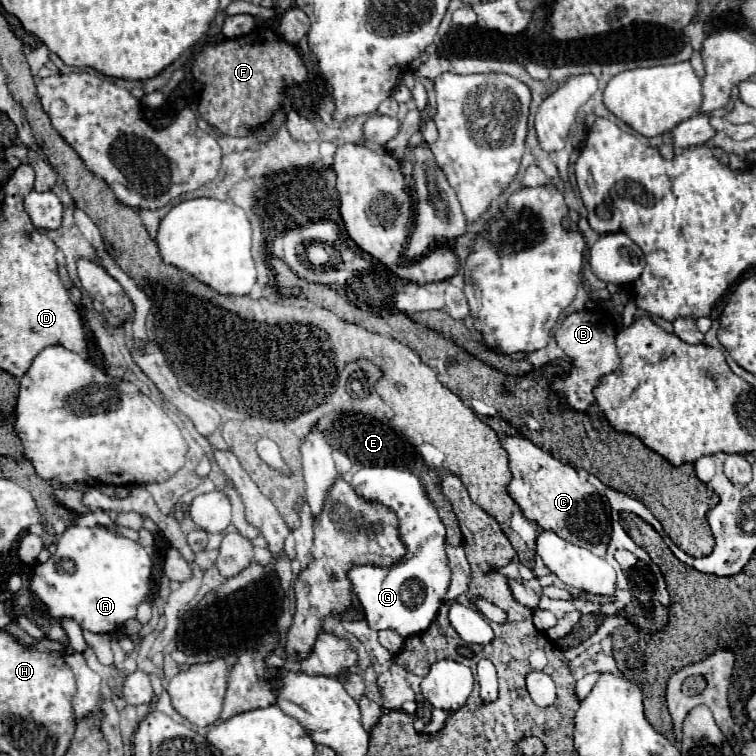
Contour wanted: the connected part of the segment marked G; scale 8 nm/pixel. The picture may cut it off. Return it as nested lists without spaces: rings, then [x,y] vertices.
[[[393,465],[361,467],[351,479],[351,487],[361,499],[381,503],[397,515],[399,537],[407,547],[405,557],[397,565],[377,567],[367,563],[353,565],[349,569],[349,581],[353,585],[353,593],[361,601],[365,621],[373,631],[391,629],[401,637],[423,633],[437,617],[451,585],[451,569],[445,553],[445,525],[437,513],[437,507],[429,499],[419,477],[407,468]]]

